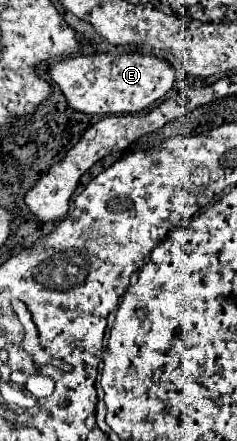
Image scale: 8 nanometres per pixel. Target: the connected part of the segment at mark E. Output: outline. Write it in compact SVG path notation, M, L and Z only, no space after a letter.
M80 54L48 66L70 108L82 114L136 114L160 100L176 80L174 68L152 54Z

